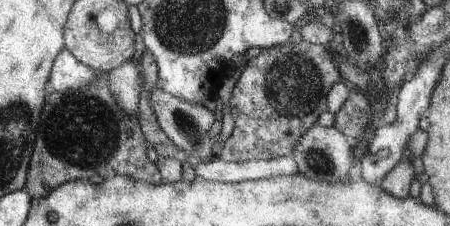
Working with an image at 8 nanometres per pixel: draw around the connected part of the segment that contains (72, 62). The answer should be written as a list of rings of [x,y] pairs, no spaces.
[[[66,48],[54,60],[48,83],[48,94],[63,94],[89,86],[98,80],[98,72],[79,62]]]

